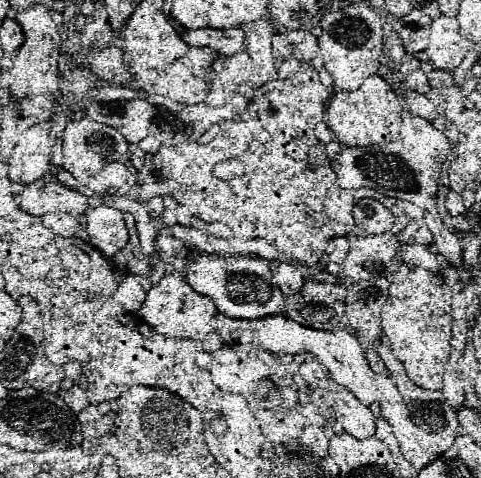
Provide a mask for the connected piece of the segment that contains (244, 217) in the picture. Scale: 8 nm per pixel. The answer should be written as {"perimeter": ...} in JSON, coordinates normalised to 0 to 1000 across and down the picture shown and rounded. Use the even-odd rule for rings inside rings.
{"perimeter":[[[628,134],[611,163],[578,163],[532,184],[516,222],[499,234],[495,255],[478,255],[462,280],[453,280],[432,305],[387,301],[353,310],[345,318],[353,347],[345,347],[345,377],[312,389],[291,389],[291,414],[308,418],[328,406],[362,406],[374,431],[387,431],[407,456],[428,464],[462,464],[482,477],[491,498],[545,498],[553,502],[578,536],[607,536],[603,544],[628,556],[653,556],[665,548],[674,527],[674,506],[719,494],[732,485],[732,418],[728,397],[703,389],[699,364],[674,322],[657,326],[644,343],[640,314],[657,310],[653,259],[674,247],[678,184],[661,167],[661,151],[649,134]],[[457,335],[499,335],[507,343],[507,364],[482,381],[462,381],[441,368],[441,347]]]}

